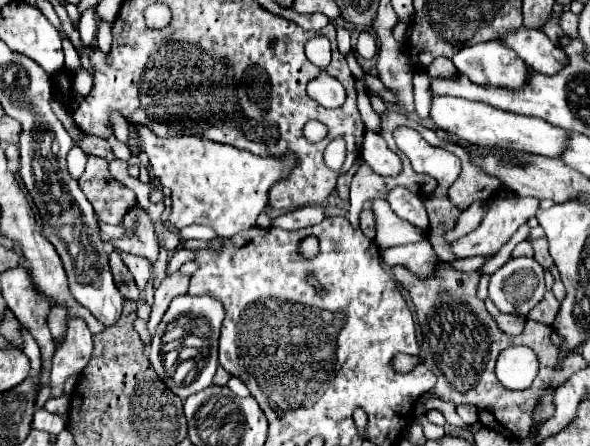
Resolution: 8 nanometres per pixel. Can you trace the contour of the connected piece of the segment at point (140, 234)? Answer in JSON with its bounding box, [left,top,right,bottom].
[112,205,158,263]

